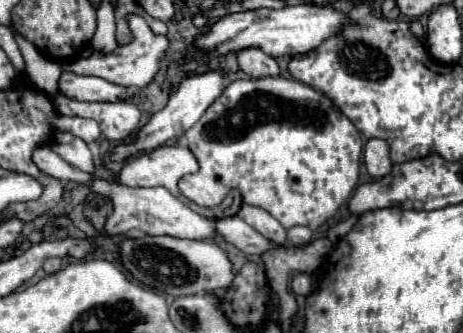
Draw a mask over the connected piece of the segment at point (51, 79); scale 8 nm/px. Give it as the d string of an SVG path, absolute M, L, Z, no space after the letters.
M16 35L16 41L20 45L20 51L24 55L24 61L26 61L26 73L30 77L30 81L34 83L34 87L42 93L46 93L48 97L54 97L58 93L58 81L60 81L60 75L62 75L62 67L44 57L30 41L26 41L24 37Z

